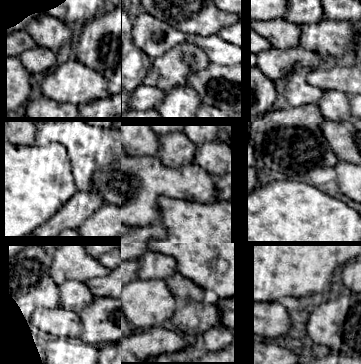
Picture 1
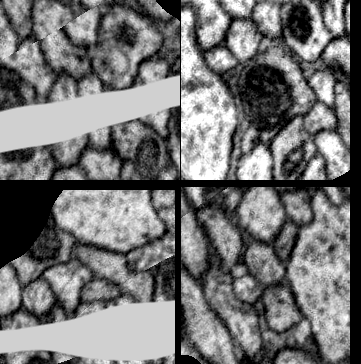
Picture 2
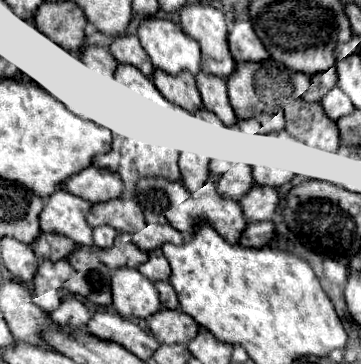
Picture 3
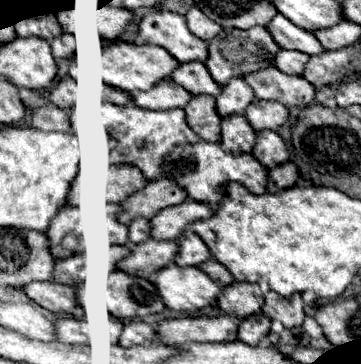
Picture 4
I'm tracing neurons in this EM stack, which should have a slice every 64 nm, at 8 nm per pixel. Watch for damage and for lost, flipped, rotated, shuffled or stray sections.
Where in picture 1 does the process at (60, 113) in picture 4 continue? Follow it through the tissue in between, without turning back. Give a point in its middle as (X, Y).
(20, 130)

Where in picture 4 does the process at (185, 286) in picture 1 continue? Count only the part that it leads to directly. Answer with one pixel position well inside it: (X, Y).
(219, 274)

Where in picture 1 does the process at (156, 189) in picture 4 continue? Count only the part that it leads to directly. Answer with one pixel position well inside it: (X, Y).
(108, 222)

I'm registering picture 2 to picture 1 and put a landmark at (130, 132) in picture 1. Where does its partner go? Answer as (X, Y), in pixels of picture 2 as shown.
(63, 88)

